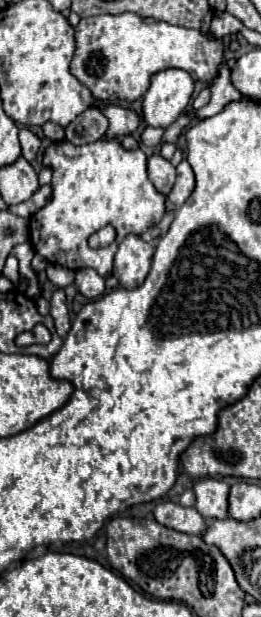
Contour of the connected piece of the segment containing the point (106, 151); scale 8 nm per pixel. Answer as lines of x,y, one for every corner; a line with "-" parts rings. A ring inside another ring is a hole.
116,138
96,140
84,146
74,146
68,140
52,142
44,150
42,166
52,168
52,182
50,182
52,196
36,214
30,216
30,244
34,246
36,254
40,254
50,264
58,264
68,270
94,268
102,278
106,278
112,272
112,260
122,238
128,234
142,234
152,224
160,222
160,218
164,216
166,196
154,188
154,184
146,174
146,154
140,148
138,150
122,148
122,144
-
106,224
112,224
116,228
116,240
108,248
92,250
88,246
88,236
104,228

